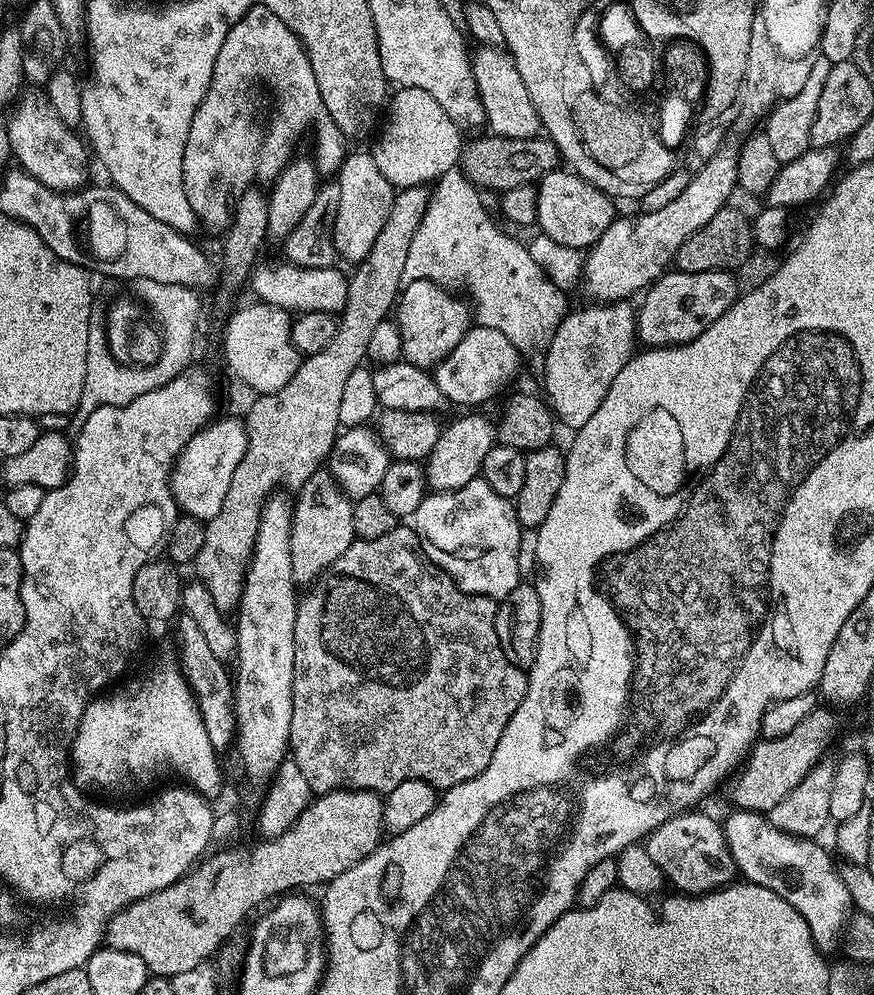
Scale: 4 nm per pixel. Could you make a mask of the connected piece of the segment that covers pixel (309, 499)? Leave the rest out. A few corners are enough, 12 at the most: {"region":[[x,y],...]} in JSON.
{"region":[[332,473],[295,493],[290,570],[308,586],[357,539]]}

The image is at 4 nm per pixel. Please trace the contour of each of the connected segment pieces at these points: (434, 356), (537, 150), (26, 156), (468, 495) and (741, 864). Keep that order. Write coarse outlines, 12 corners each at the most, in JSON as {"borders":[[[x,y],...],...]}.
{"borders":[[[408,280],[394,308],[400,355],[435,369],[468,333],[449,289]],[[484,134],[463,145],[458,167],[496,194],[535,185],[562,164],[540,134]],[[25,91],[6,120],[15,163],[55,192],[85,187],[89,145]],[[483,478],[425,495],[420,551],[471,596],[520,576],[513,501]],[[735,809],[737,871],[798,910],[821,952],[841,945],[852,898],[829,852]]]}

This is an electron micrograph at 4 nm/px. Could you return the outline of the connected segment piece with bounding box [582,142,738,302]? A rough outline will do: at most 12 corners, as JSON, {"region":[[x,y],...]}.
{"region":[[721,143],[662,210],[624,216],[587,249],[583,287],[624,302],[737,191]]}

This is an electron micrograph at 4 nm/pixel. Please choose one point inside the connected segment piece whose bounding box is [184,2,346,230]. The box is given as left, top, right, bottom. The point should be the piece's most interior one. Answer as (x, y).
(226, 151)

